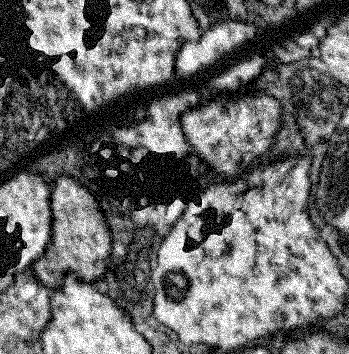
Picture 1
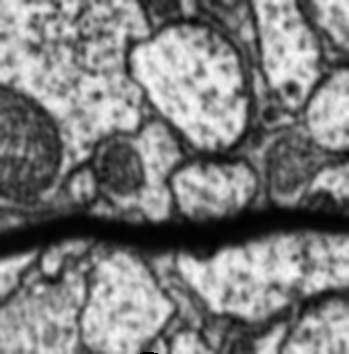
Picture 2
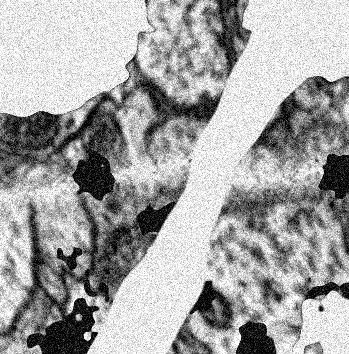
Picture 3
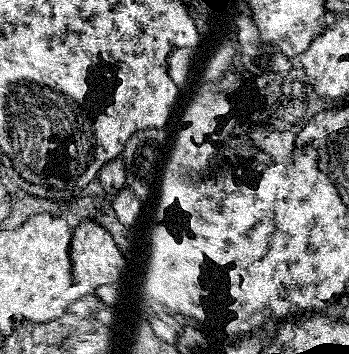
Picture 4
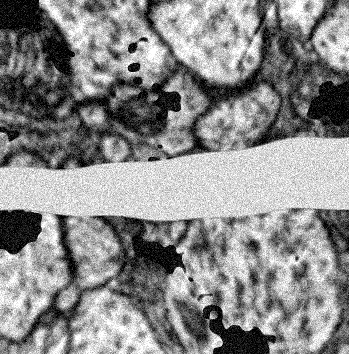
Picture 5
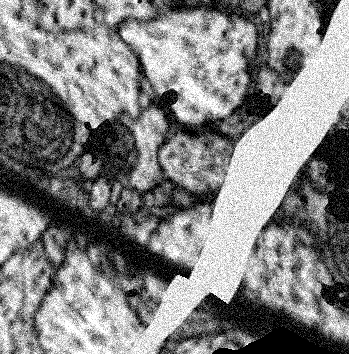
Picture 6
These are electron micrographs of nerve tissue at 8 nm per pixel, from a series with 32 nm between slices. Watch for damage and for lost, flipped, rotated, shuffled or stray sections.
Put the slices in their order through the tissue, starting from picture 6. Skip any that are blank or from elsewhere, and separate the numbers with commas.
6, 3, 1, 2, 4, 5

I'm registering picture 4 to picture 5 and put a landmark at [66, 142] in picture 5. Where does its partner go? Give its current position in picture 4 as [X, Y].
[86, 203]

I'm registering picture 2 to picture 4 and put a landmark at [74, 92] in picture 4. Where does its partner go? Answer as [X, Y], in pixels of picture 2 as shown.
[40, 97]

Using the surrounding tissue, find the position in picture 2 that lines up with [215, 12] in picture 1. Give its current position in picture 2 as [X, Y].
[167, 13]

